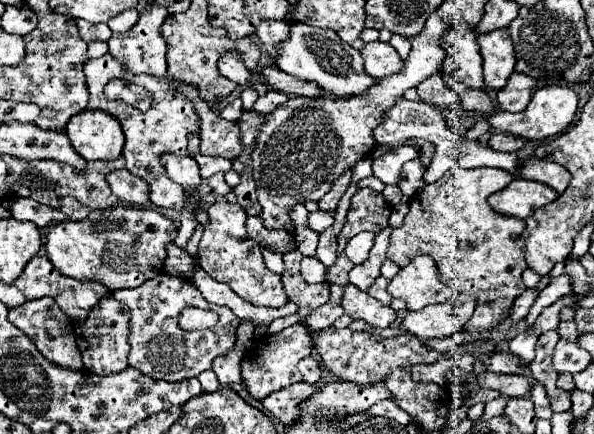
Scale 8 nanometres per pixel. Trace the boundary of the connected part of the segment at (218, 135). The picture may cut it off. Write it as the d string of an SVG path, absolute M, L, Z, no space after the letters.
M168 78L166 82L180 86L180 90L184 90L184 94L188 94L188 98L196 102L196 110L200 110L200 152L208 156L222 156L228 160L236 160L238 154L242 152L238 126L234 122L220 118L214 110L208 110L208 106L200 102L200 96L196 94L192 86L176 82L176 80L168 80Z

